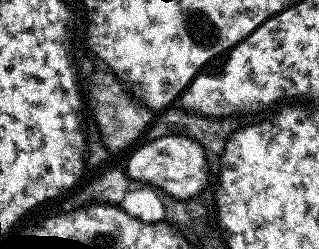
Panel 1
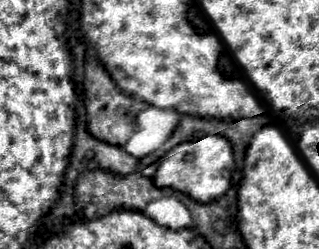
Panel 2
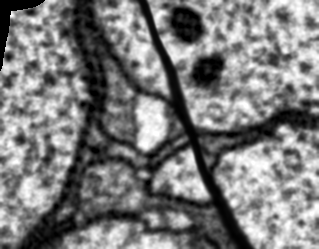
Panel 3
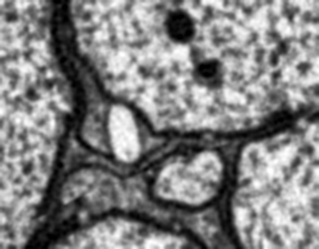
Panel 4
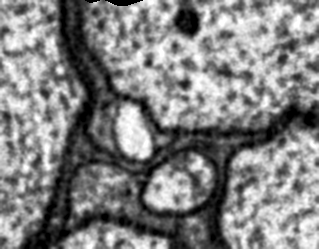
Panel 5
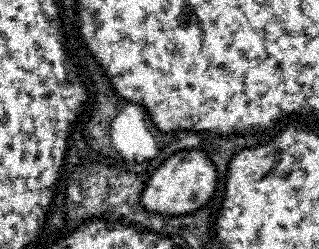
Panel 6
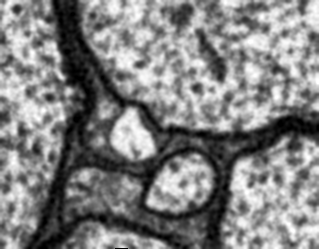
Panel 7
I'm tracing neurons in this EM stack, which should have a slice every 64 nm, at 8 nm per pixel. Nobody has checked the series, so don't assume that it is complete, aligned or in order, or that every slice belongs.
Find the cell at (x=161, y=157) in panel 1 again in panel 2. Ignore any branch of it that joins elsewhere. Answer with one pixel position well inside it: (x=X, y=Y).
(x=204, y=165)

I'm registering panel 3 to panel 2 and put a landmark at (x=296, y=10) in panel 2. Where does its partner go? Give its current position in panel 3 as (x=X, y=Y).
(x=292, y=10)

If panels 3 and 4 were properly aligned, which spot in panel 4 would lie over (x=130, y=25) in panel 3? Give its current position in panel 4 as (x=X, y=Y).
(x=107, y=36)

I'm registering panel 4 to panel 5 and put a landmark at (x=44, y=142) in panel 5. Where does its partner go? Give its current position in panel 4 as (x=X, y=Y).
(x=34, y=147)

